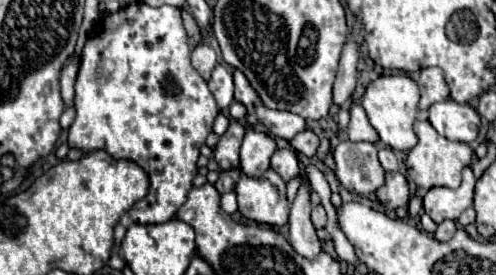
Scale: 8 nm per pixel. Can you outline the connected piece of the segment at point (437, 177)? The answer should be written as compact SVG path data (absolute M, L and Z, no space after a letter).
M427 120L415 122L415 134L419 138L417 146L407 152L407 172L411 180L429 190L433 186L447 186L447 188L459 188L461 184L461 170L471 166L473 162L473 150L465 142L451 142L445 136L441 136Z

